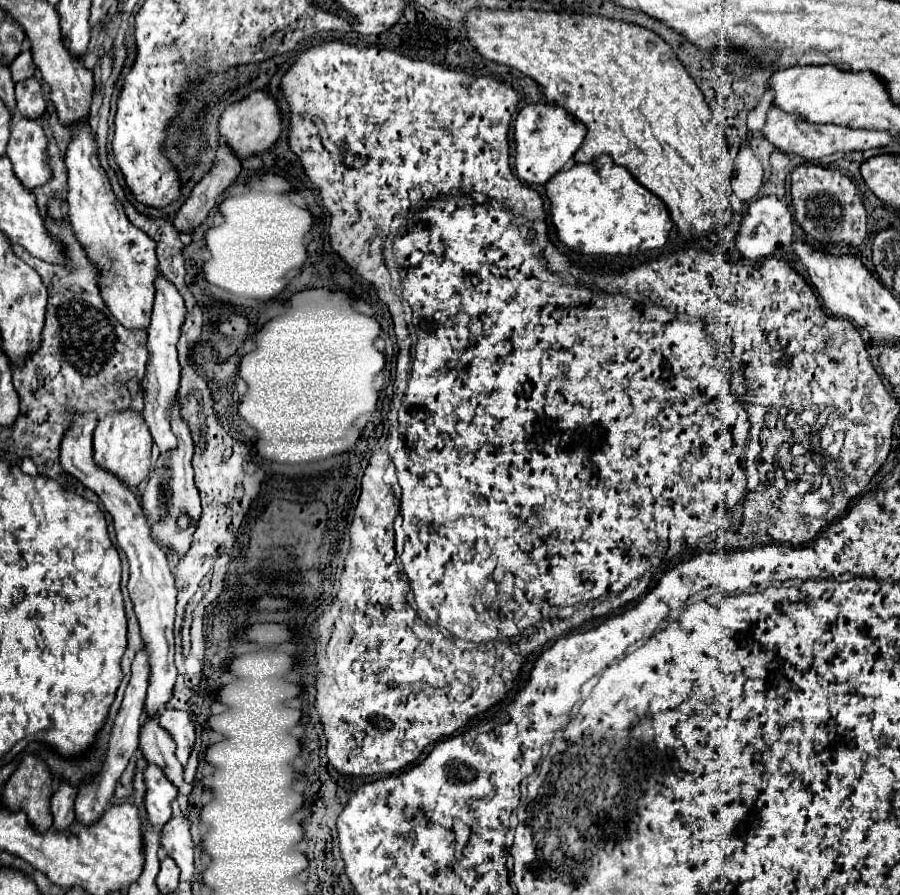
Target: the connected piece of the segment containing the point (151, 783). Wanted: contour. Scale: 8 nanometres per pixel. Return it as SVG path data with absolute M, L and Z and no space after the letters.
M153 763L145 767L145 785L147 819L157 831L161 831L163 825L171 819L171 803L177 797L177 787Z

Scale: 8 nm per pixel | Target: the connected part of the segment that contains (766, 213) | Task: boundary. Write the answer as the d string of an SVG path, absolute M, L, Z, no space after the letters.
M765 195L745 207L739 231L735 235L735 247L743 253L743 257L749 257L751 261L759 263L761 257L777 255L779 251L789 251L791 243L793 243L793 221L787 205L781 199Z

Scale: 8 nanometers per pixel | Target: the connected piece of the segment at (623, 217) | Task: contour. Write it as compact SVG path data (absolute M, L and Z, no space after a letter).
M609 155L597 157L593 163L573 163L571 169L561 171L553 179L547 181L547 197L551 201L551 219L557 227L559 241L563 241L569 249L581 255L637 255L651 249L659 249L665 245L673 221L665 203L653 195L649 189L639 185L635 177L625 169L611 161Z

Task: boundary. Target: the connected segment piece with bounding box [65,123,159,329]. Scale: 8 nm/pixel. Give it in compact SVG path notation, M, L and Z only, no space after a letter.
M87 123L75 125L75 137L69 143L65 163L69 175L67 217L71 221L77 241L101 275L99 289L103 293L103 301L111 315L123 327L147 329L151 319L151 301L155 297L153 281L159 275L155 241L127 221L121 203L111 191L107 173L97 161L95 135L91 133L91 127Z

